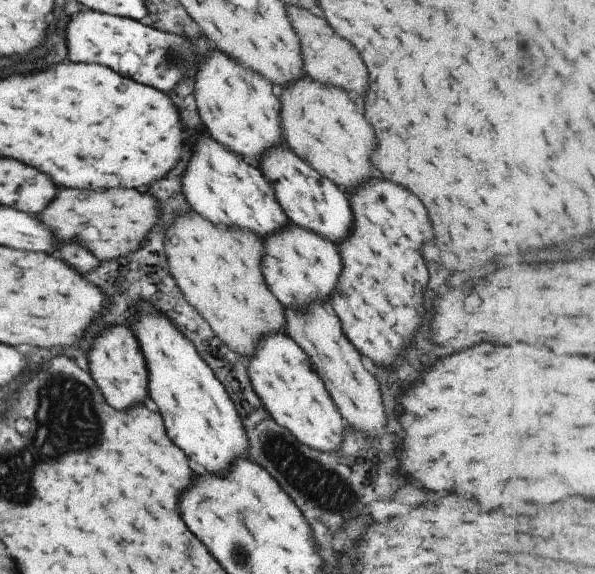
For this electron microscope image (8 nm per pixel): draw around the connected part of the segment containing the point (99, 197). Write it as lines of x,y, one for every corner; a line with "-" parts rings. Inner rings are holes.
59,188
57,198
41,213
35,217
53,233
56,240
64,243
75,241
81,246
91,250
97,262
117,260
121,257
133,254
141,248
141,245
151,234
150,226
158,222
160,216
160,204
150,194
140,194
140,190
126,190
126,188
114,188
114,190
66,190

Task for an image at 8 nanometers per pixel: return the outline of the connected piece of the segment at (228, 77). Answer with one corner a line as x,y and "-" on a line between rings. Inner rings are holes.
214,45
196,75
194,95
210,136
244,160
252,158
258,162
270,150
270,144
280,140
280,100
274,96
272,84
244,70

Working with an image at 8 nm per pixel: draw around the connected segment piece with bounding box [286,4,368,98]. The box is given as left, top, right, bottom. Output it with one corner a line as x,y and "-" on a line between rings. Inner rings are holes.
286,4
286,12
288,12
288,18
292,20
294,32
302,42
306,74
310,74
320,84
326,84
326,87
344,88
348,94
352,92
358,98
364,98
366,88
368,88
368,72
366,72
366,66
364,66
358,50
348,40
336,36
336,32
328,26
328,22
324,18
314,16
308,10
304,10
300,6
296,8
290,4

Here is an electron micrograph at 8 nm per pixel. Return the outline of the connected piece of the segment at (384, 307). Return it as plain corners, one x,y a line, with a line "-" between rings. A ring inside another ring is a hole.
370,180
370,184
352,194
350,204
354,210
354,232
350,232
348,240
340,244
344,270
340,274
336,292
328,297
328,307
336,312
346,338
362,356
370,358
374,364
390,368
396,358
400,358
402,352
414,342
414,334
424,320
428,270
422,258
422,246
434,238
434,230
422,202
390,180

